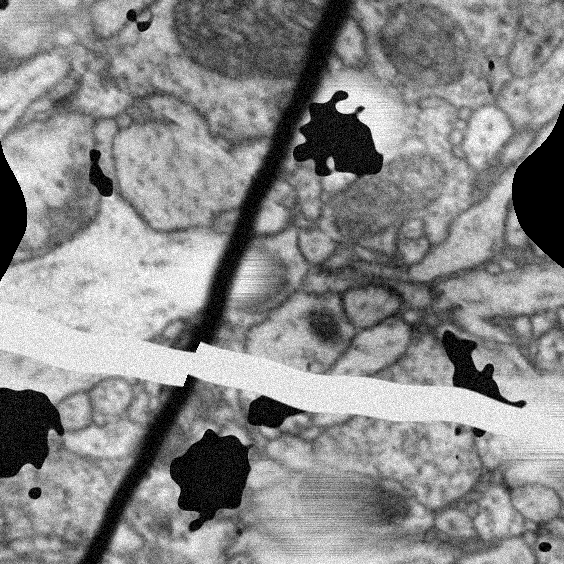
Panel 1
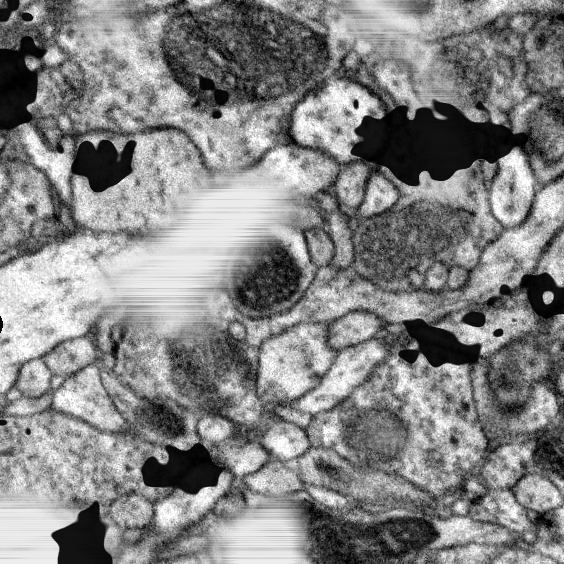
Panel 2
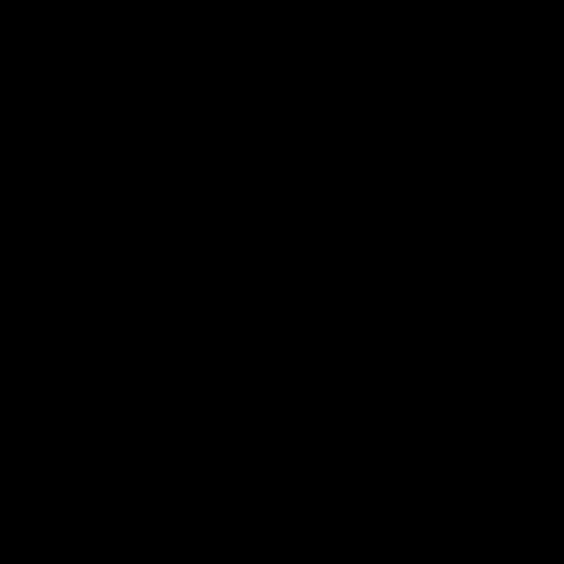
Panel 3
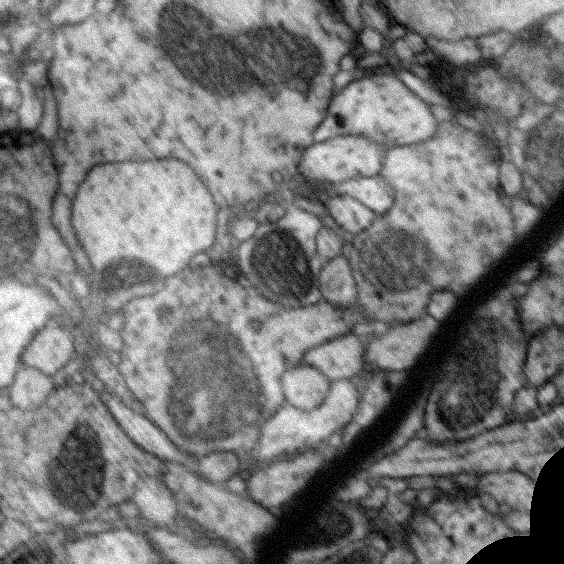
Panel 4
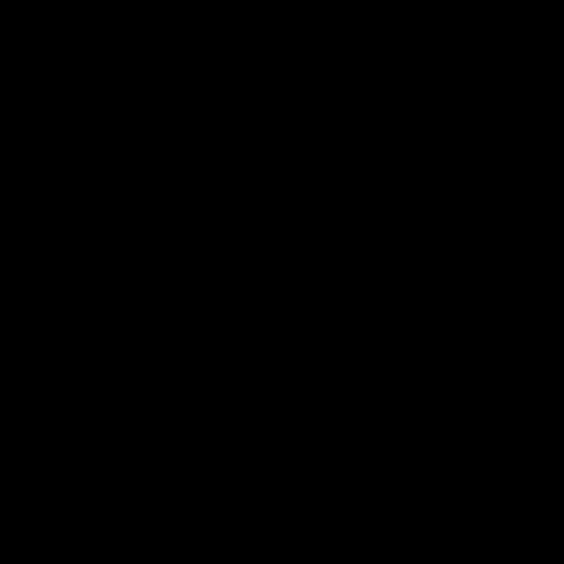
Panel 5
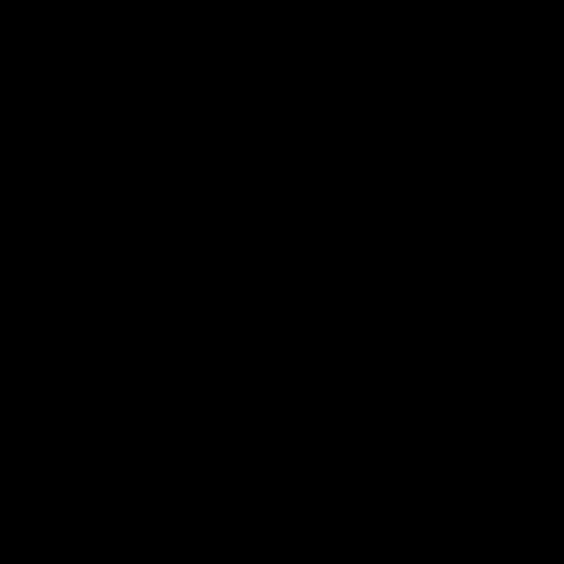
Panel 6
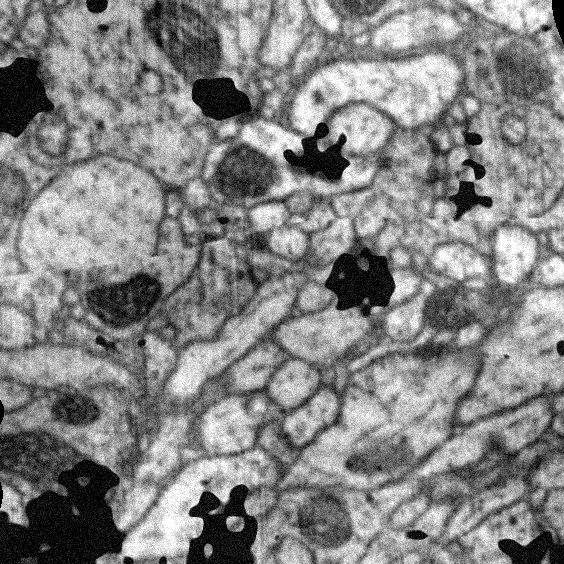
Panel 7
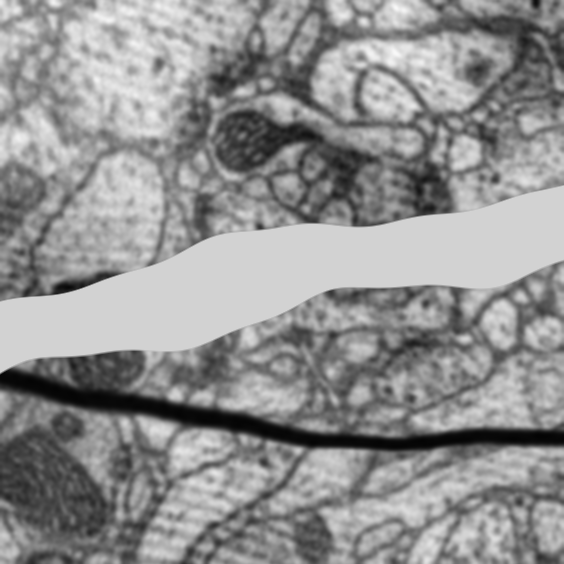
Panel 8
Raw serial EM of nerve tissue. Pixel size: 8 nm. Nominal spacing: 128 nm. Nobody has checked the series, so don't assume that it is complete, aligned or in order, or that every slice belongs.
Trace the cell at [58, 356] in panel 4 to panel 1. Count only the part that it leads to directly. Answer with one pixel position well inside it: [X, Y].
[111, 398]

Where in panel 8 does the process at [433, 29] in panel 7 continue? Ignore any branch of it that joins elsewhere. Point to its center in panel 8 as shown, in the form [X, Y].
[403, 15]

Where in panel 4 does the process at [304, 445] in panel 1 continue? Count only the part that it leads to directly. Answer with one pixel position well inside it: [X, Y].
[279, 482]

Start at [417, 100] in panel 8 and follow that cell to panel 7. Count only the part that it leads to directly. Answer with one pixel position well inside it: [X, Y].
[360, 130]

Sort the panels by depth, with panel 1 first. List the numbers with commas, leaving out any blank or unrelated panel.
1, 2, 4, 7, 8

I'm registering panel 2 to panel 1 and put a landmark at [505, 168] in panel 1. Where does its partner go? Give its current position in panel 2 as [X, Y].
[540, 201]

